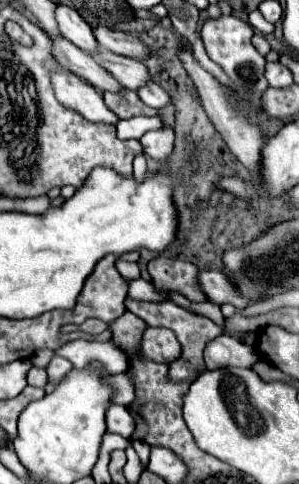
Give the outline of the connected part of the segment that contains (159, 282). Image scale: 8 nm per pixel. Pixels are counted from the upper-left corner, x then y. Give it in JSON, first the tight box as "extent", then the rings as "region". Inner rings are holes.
{"extent":[147,255,209,301],"region":[[[157,255],[149,261],[147,269],[153,277],[153,285],[159,291],[165,293],[167,289],[175,289],[183,293],[189,301],[209,301],[205,299],[205,295],[201,295],[201,287],[197,287],[199,269],[193,267],[193,263]]]}

